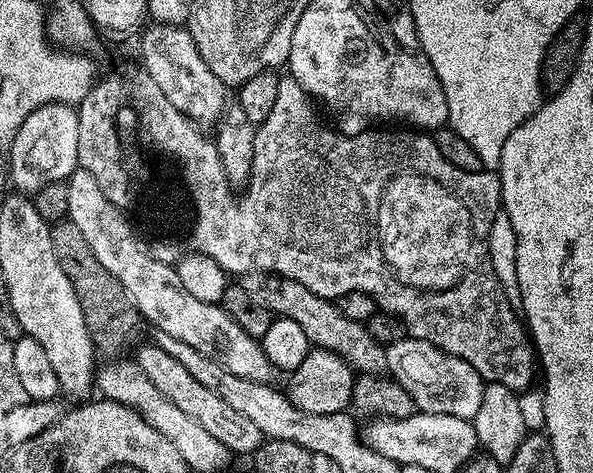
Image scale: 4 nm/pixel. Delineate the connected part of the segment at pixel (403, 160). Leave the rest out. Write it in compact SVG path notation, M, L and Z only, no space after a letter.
M290 75L280 76L277 103L273 103L269 119L265 119L265 123L257 126L255 131L251 178L241 193L246 201L239 205L239 209L243 209L243 233L239 233L239 237L243 237L243 265L231 265L231 275L247 273L247 265L255 261L255 265L263 265L263 273L293 279L311 293L328 299L338 299L349 291L365 291L382 312L400 317L410 336L433 343L457 359L465 359L469 367L480 373L484 382L516 391L530 390L531 380L537 377L537 357L524 322L507 301L497 275L471 275L465 283L447 283L441 287L441 293L437 293L437 289L401 281L401 277L391 275L383 265L379 267L375 249L369 253L371 213L375 211L375 205L377 209L383 209L383 203L389 203L391 197L387 197L385 183L391 179L393 189L393 177L399 167L427 175L439 173L439 177L447 181L447 185L453 187L477 215L500 212L498 176L491 171L466 173L453 167L453 163L446 161L441 151L437 151L434 136L423 131L403 131L407 132L403 134L368 131L346 137L334 128L326 129L319 122L314 107L312 98L299 86L297 79Z

